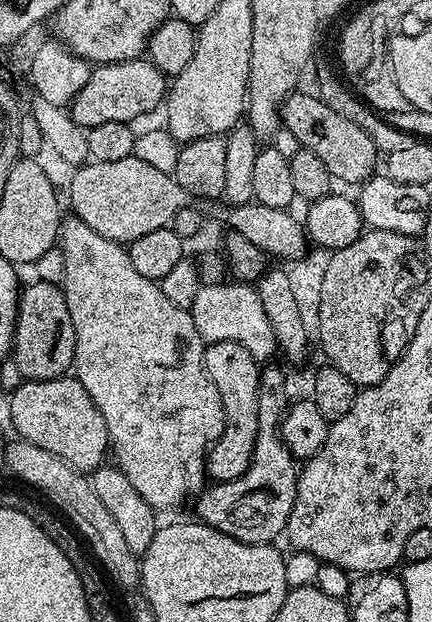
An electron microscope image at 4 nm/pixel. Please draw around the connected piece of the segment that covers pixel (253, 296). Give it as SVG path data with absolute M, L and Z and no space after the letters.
M225 282L219 285L201 286L189 309L197 334L207 344L213 342L241 342L260 362L267 362L271 355L276 355L277 345L273 326L265 318L265 306L261 306L258 291L243 282Z

